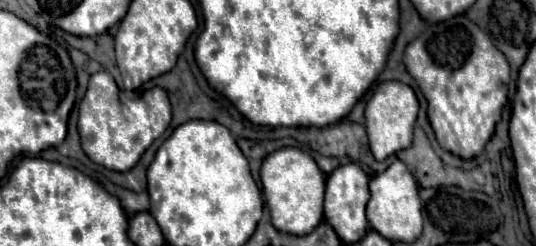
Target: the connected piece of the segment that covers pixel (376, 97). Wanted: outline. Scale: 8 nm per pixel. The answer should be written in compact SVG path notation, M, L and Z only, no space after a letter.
M384 81L376 87L374 95L366 103L366 133L370 141L370 151L378 161L384 161L388 155L410 147L412 143L412 129L418 115L418 99L412 91L412 87L400 83L400 81Z

